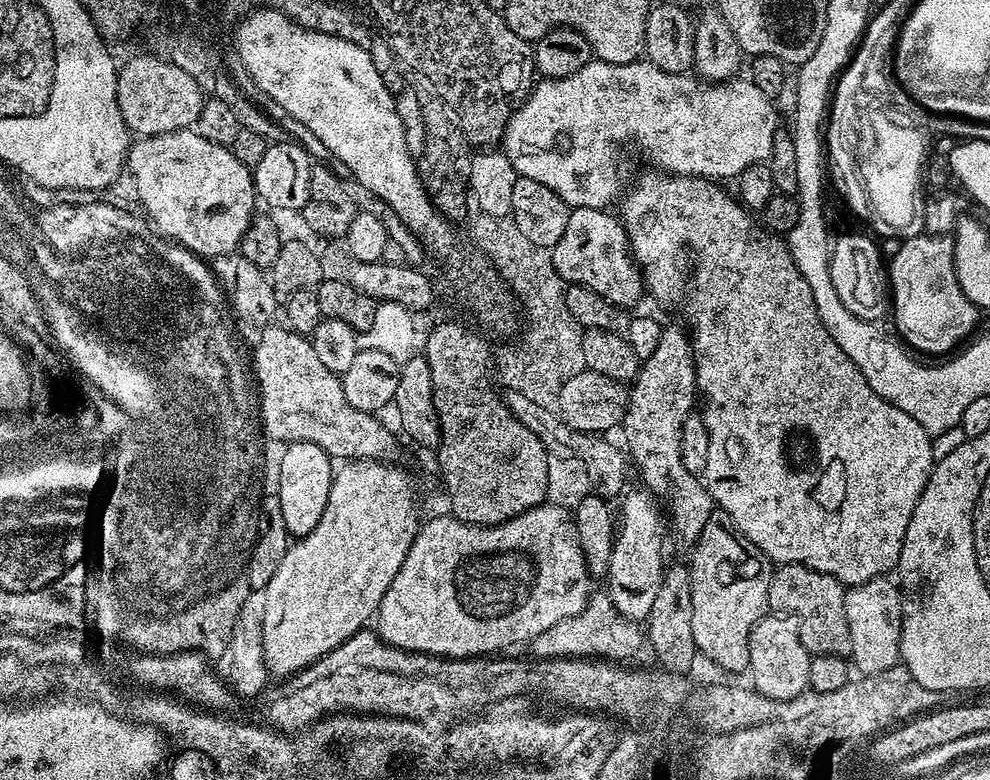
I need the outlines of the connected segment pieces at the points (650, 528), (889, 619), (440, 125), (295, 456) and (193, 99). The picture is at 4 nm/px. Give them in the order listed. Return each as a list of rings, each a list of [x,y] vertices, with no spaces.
[[[647,490],[639,491],[625,491],[624,505],[621,506],[620,512],[618,508],[618,531],[612,541],[606,591],[618,614],[622,614],[627,620],[644,622],[650,614],[666,569],[666,561],[664,562],[666,524],[662,519],[661,505],[660,508],[656,505],[659,504],[657,497]]]
[[[887,575],[875,576],[861,584],[853,584],[844,593],[846,622],[850,626],[850,660],[861,668],[861,673],[875,674],[897,667],[900,659],[900,627],[902,614],[902,589],[895,579]]]
[[[425,99],[421,103],[422,122],[425,124],[425,148],[418,157],[418,171],[437,212],[445,220],[457,222],[456,220],[464,220],[468,216],[469,180],[474,152],[451,111],[441,106],[435,99],[432,100]]]
[[[310,442],[289,443],[280,456],[280,492],[278,499],[282,510],[282,522],[286,522],[289,537],[299,538],[310,534],[326,510],[330,498],[330,486],[334,475],[334,460],[316,444]]]
[[[156,54],[132,56],[125,64],[121,63],[116,74],[116,101],[118,110],[122,112],[122,122],[126,122],[129,133],[143,138],[191,129],[206,99],[205,93],[200,93],[200,84],[195,78],[191,71],[179,69],[170,61],[160,60]]]

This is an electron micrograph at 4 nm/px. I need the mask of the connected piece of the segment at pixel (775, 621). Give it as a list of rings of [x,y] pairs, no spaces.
[[[768,614],[754,626],[750,638],[750,662],[748,672],[752,676],[752,684],[761,692],[765,701],[793,700],[809,691],[810,662],[812,656],[802,646],[800,624],[794,616]]]

